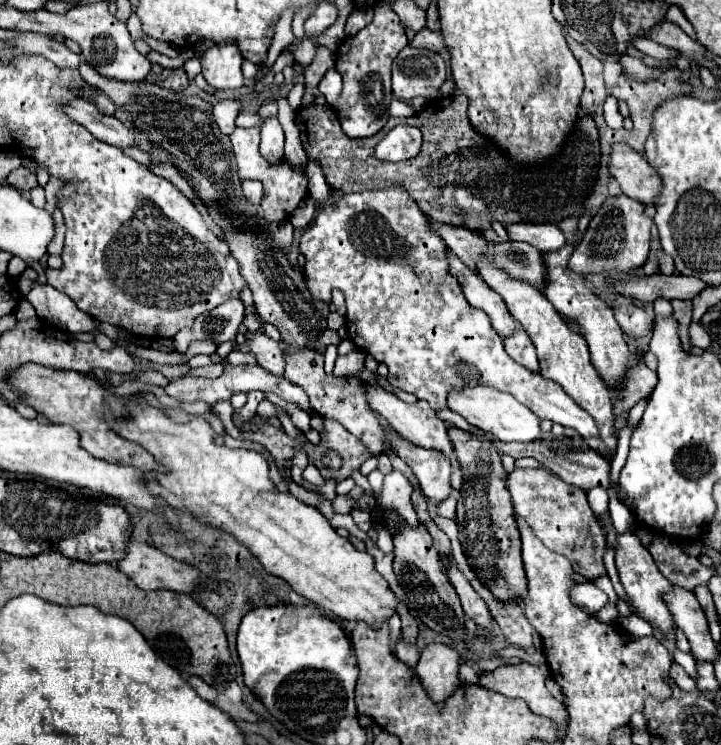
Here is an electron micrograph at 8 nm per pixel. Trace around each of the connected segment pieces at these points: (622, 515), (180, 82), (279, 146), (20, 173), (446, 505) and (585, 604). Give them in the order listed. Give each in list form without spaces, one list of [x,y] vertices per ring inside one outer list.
[[[608,490],[610,494],[610,516],[612,516],[612,522],[614,522],[614,528],[616,532],[626,532],[634,526],[634,516],[630,514],[630,510],[614,496],[614,490]]]
[[[154,64],[150,74],[146,76],[148,82],[156,84],[156,86],[162,86],[162,88],[170,88],[170,90],[176,90],[176,92],[182,92],[186,90],[188,86],[188,76],[184,72],[184,68],[164,68],[160,64]]]
[[[268,118],[262,124],[262,142],[260,142],[260,154],[270,162],[278,164],[284,160],[284,132],[278,120]]]
[[[18,168],[14,172],[10,172],[8,176],[8,184],[22,190],[22,192],[28,192],[32,190],[34,186],[38,186],[38,180],[36,180],[36,172],[30,172],[28,168]]]
[[[450,496],[450,498],[446,498],[444,502],[440,502],[440,504],[438,504],[436,514],[438,514],[438,516],[442,516],[442,518],[454,520],[456,518],[456,505],[456,498],[452,498],[452,496]]]
[[[576,582],[574,590],[570,590],[570,600],[580,610],[586,610],[586,614],[596,614],[608,604],[608,596],[594,582]]]

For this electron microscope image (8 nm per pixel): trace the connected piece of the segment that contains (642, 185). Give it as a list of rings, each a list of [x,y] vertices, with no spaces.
[[[618,142],[610,150],[610,174],[618,180],[622,192],[642,204],[654,202],[660,192],[660,176],[654,168],[624,142]]]

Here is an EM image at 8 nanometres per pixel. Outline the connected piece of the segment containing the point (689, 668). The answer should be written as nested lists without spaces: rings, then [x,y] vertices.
[[[674,648],[672,658],[674,658],[674,662],[678,662],[692,678],[696,678],[696,664],[694,664],[694,656],[692,656],[690,652],[680,652],[680,650]]]

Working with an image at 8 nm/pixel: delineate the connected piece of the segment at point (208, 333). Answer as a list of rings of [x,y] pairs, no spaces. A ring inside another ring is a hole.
[[[232,298],[196,318],[190,330],[180,330],[174,336],[174,350],[184,354],[190,342],[194,340],[212,340],[216,344],[234,340],[242,320],[244,320],[244,304],[240,298]]]

